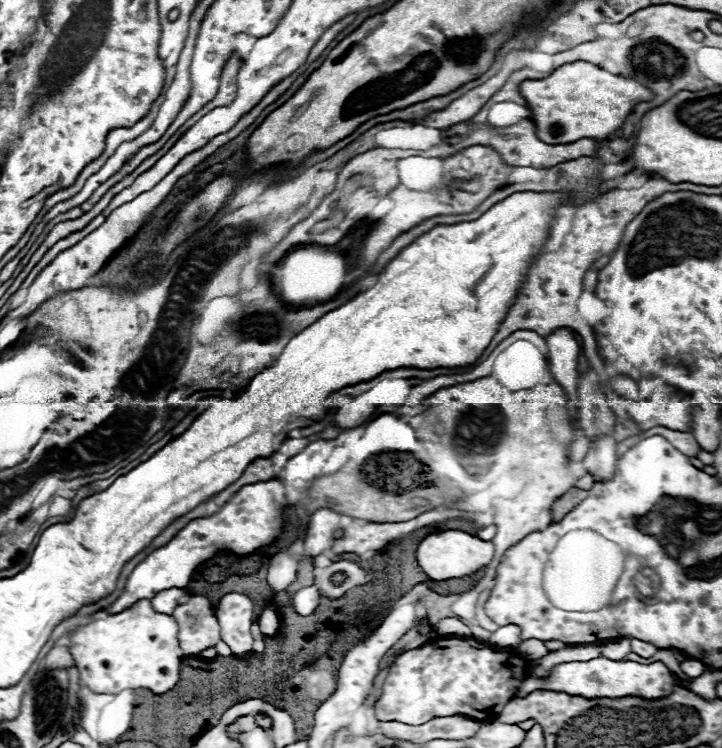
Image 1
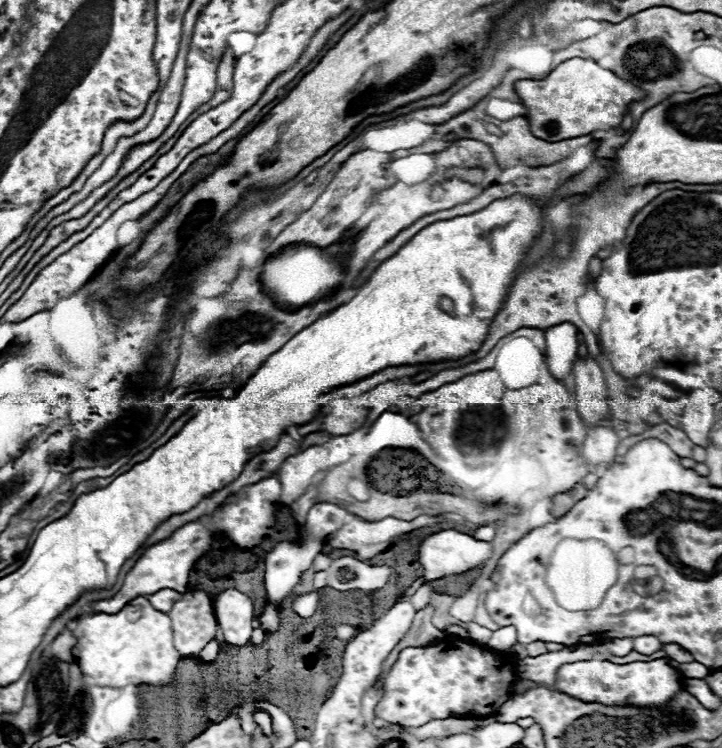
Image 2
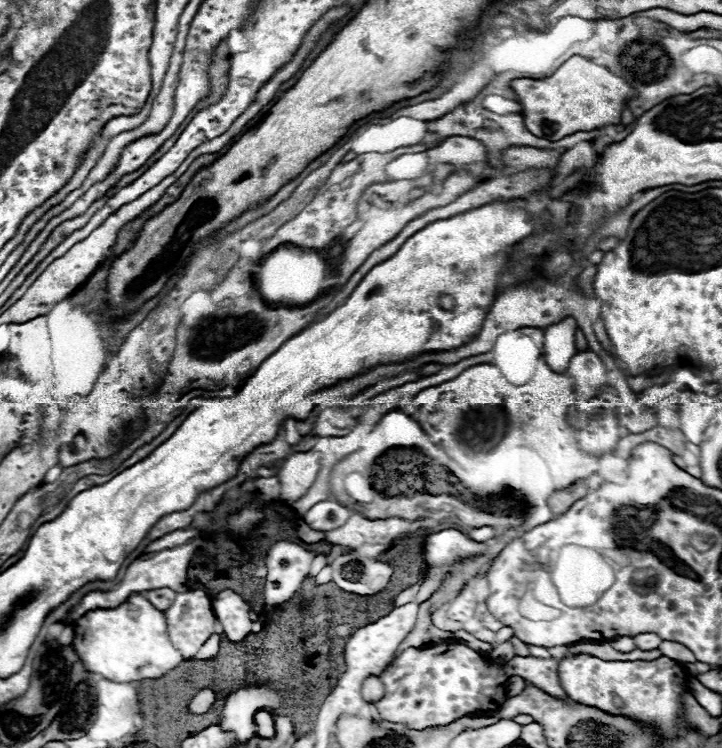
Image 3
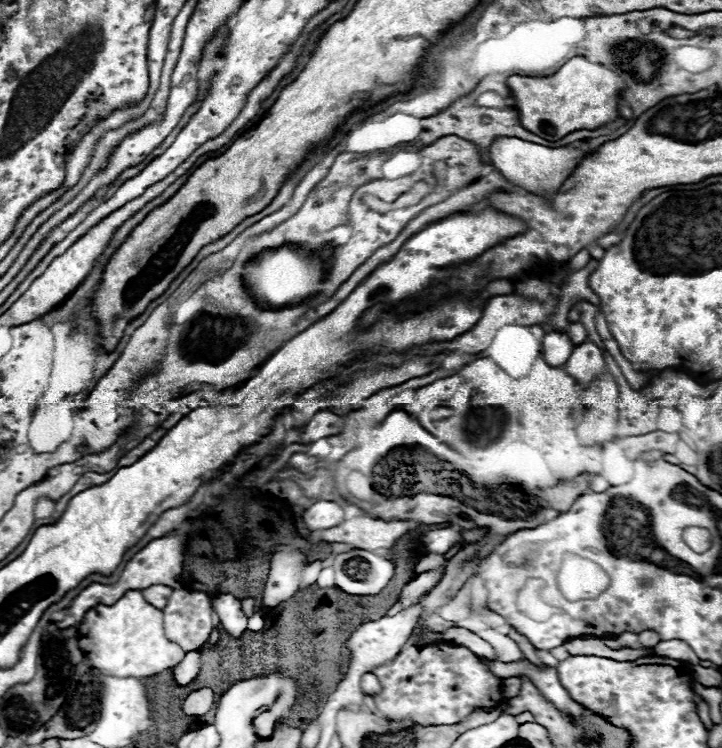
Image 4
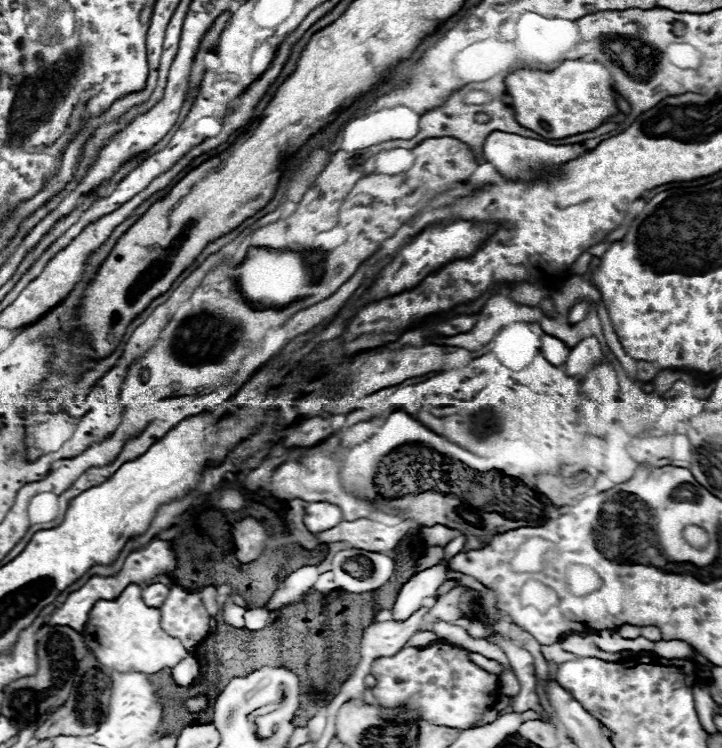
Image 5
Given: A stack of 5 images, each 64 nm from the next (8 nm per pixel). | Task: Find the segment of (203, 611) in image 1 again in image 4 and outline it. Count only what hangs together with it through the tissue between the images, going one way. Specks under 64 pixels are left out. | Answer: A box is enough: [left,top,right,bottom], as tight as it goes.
[162,590,212,652]

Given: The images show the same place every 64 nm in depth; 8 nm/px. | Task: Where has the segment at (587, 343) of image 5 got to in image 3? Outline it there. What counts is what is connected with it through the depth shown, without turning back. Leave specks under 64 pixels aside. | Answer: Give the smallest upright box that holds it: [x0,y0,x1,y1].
[566,348,606,400]

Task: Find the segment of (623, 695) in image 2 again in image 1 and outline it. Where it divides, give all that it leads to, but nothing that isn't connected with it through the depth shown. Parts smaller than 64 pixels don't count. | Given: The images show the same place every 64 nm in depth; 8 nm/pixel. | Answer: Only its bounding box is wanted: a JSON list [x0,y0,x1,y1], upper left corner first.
[516,658,676,700]

